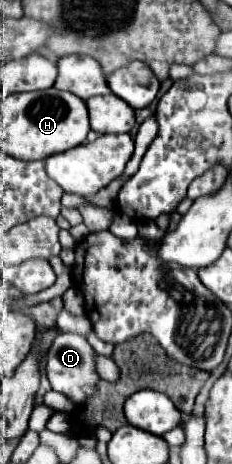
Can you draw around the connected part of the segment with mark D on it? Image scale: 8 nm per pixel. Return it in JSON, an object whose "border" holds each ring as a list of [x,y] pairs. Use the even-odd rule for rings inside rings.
{"border":[[[60,333],[46,355],[46,373],[54,391],[70,397],[70,401],[76,405],[82,405],[82,401],[94,393],[94,385],[100,381],[100,375],[96,371],[96,351],[84,337]]]}

